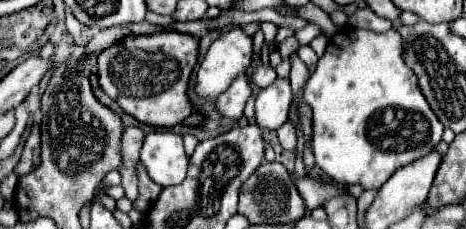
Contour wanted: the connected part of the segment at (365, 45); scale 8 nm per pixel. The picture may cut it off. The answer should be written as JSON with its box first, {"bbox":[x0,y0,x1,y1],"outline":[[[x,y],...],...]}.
{"bbox":[304,28,442,190],"outline":[[[344,28],[340,30],[330,42],[328,48],[324,52],[324,56],[318,60],[316,64],[316,72],[312,74],[312,78],[308,80],[308,88],[304,90],[304,100],[310,104],[312,112],[314,112],[314,138],[312,138],[312,148],[314,148],[314,158],[316,164],[322,168],[324,174],[328,174],[334,182],[338,184],[360,184],[364,190],[378,190],[398,168],[406,166],[408,162],[414,162],[422,156],[426,156],[428,152],[432,152],[436,148],[436,144],[442,140],[442,122],[436,118],[436,114],[430,110],[424,94],[418,88],[418,78],[416,74],[406,66],[406,62],[402,60],[402,36],[396,30],[388,30],[384,34],[372,32],[372,30],[356,30],[356,28]]]}

